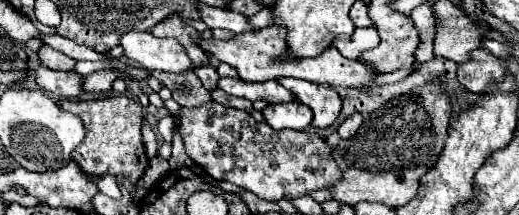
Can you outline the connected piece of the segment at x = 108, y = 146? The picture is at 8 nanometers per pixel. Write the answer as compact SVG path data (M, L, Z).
M111 95L103 99L89 99L89 101L71 101L61 99L61 107L65 111L75 113L83 119L87 129L85 139L73 149L73 159L81 165L81 169L89 175L125 175L129 181L139 181L145 173L149 159L143 149L141 141L141 123L143 111L141 107L129 99L127 95Z

